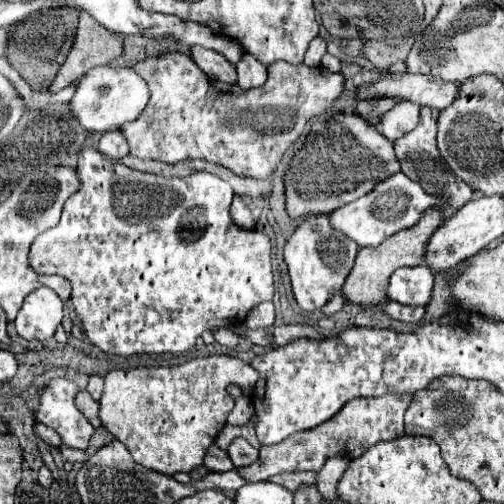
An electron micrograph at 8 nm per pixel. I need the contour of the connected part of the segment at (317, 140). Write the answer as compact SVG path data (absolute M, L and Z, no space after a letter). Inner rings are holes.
M337 112L327 120L319 120L309 130L303 146L291 158L289 170L285 172L285 208L291 220L307 218L307 214L329 214L339 206L345 206L363 194L371 192L381 180L397 174L399 162L395 160L393 142L383 140L379 132L359 114L353 112Z

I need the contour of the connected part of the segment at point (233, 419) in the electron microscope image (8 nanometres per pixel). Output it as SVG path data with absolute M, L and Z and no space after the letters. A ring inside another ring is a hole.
M237 394L237 398L235 398L235 408L233 408L233 412L229 414L227 424L245 426L245 424L251 420L253 412L255 412L255 410L253 410L251 398L247 398L247 396L243 396L243 394Z

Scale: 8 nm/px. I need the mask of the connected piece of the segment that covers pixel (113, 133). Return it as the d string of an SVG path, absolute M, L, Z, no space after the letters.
M109 130L101 136L99 140L99 152L103 152L109 158L123 158L129 154L129 144L127 140L121 136L119 130Z

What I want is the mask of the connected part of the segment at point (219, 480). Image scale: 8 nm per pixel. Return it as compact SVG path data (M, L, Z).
M233 468L233 470L229 470L229 472L211 472L209 476L205 476L203 478L203 482L207 484L207 486L215 486L215 488L221 488L221 490L225 490L225 492L235 492L235 490L239 490L243 484L247 484L247 480L239 474L239 470L237 468Z

